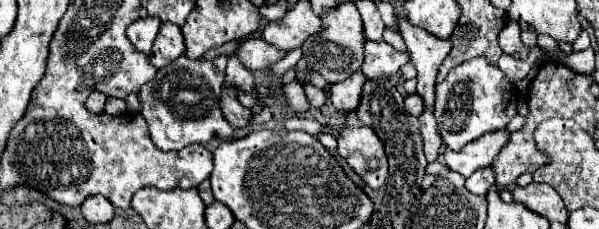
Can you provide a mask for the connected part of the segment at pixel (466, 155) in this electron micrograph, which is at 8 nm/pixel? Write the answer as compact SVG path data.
M496 130L496 134L484 134L484 138L478 138L476 142L470 142L464 146L464 150L444 152L444 160L450 170L462 174L464 178L470 178L478 168L490 166L502 146L508 144L510 132L508 130Z

